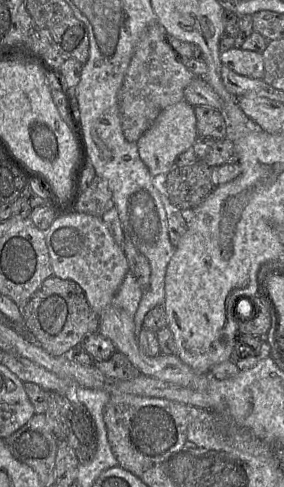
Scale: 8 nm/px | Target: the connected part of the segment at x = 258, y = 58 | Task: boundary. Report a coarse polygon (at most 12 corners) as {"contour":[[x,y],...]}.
{"contour":[[233,47],[220,61],[239,75],[263,78],[261,53]]}

